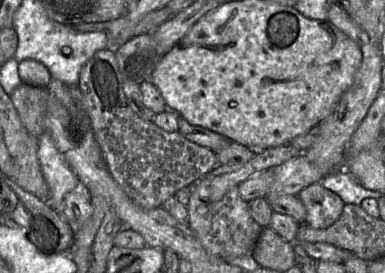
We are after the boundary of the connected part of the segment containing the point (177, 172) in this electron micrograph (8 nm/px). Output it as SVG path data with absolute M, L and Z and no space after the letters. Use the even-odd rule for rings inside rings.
M109 49L96 51L83 65L79 74L78 87L82 93L82 109L90 118L108 170L128 197L145 210L163 207L167 200L214 170L219 165L218 158L214 151L189 141L178 131L167 132L154 122L140 118L127 102L124 92L126 80L119 68L115 52Z

